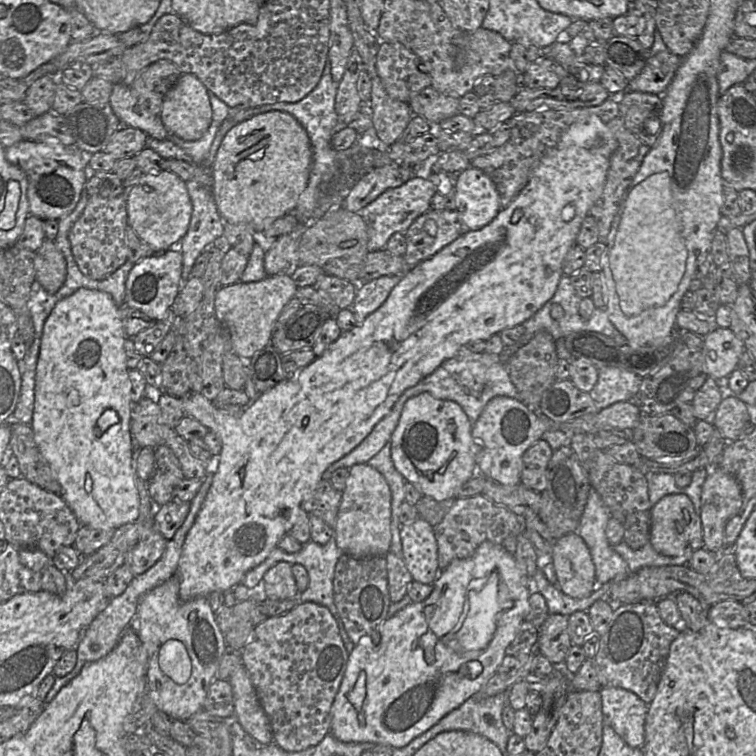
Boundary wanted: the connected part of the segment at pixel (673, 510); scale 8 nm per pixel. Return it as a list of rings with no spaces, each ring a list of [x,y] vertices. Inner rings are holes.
[[[668,494],[651,509],[650,543],[660,554],[678,556],[689,546],[695,524],[692,501],[685,494]]]

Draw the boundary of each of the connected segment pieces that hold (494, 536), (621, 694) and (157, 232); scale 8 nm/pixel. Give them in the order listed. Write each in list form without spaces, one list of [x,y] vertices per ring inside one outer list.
[[[484,495],[456,498],[447,504],[442,521],[434,526],[438,544],[438,566],[444,570],[454,559],[471,557],[478,546],[485,541],[502,544],[507,537],[518,537],[524,533],[525,521],[507,508],[495,504]]]
[[[613,686],[600,690],[604,725],[609,725],[630,747],[643,749],[649,705],[635,693]]]
[[[169,170],[145,173],[139,182],[126,190],[128,225],[139,238],[161,253],[179,242],[189,228],[193,205],[188,193],[187,184]]]

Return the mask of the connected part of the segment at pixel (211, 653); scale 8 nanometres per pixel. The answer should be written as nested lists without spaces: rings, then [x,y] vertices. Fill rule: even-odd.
[[[174,575],[141,598],[136,618],[130,626],[146,647],[149,662],[146,673],[146,692],[143,697],[137,698],[135,709],[124,719],[124,732],[128,734],[143,731],[150,726],[151,717],[157,710],[164,712],[171,719],[182,721],[186,721],[194,713],[203,710],[209,687],[215,679],[222,654],[227,646],[225,635],[216,623],[215,613],[210,607],[208,597],[197,597],[187,602],[181,601],[179,580]],[[169,640],[182,642],[191,659],[191,676],[184,684],[176,684],[162,672],[159,666],[160,649]]]

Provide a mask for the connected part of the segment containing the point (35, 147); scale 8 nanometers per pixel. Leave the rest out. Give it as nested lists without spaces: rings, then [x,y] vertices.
[[[22,139],[21,141],[15,143],[12,146],[7,147],[5,149],[6,159],[11,164],[22,169],[27,176],[27,179],[28,179],[27,197],[28,197],[28,201],[29,201],[30,214],[34,215],[42,220],[48,220],[48,219],[58,220],[66,215],[70,214],[74,210],[74,208],[76,207],[76,205],[80,199],[81,192],[84,188],[84,185],[85,185],[87,179],[89,178],[90,171],[88,168],[88,160],[89,160],[89,155],[91,155],[91,154],[93,154],[93,153],[84,152],[84,151],[80,150],[76,145],[64,146],[58,140],[44,140],[42,142],[36,142],[36,141],[28,140],[28,139]]]

